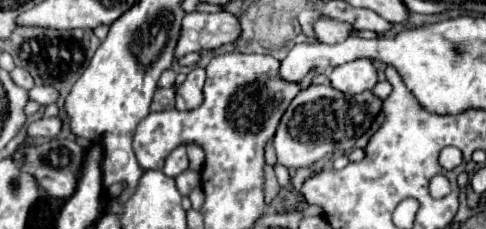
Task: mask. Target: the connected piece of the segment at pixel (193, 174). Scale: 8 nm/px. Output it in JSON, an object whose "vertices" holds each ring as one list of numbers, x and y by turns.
{"vertices":[[186,170,176,178,176,188,180,190,182,196,188,196,192,188,196,188,200,184,200,174,196,170]]}

